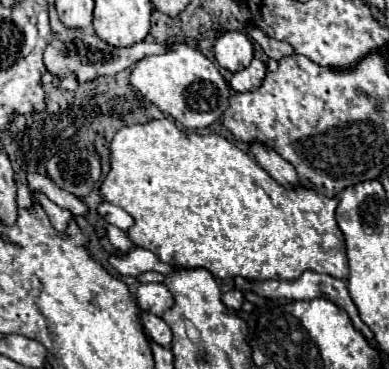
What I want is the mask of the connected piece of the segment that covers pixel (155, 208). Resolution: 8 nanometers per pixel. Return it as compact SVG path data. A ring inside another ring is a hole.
M163 118L149 124L121 128L111 142L111 172L101 184L105 202L121 206L135 218L129 240L151 250L161 262L179 268L207 268L215 278L243 276L249 280L297 280L305 270L347 280L345 240L335 222L339 198L317 194L309 186L283 186L253 158L221 134L195 134L179 130Z

